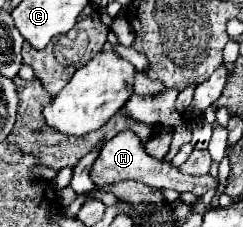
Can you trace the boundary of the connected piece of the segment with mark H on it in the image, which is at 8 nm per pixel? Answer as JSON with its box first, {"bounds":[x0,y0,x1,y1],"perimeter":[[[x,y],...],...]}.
{"bounds":[90,130,218,198],"perimeter":[[[130,130],[116,134],[112,140],[108,140],[100,148],[100,154],[98,154],[98,158],[96,158],[96,162],[92,164],[92,170],[90,170],[90,178],[92,178],[96,188],[104,188],[108,184],[116,184],[116,182],[122,182],[122,180],[138,180],[138,182],[144,182],[144,184],[158,189],[167,188],[179,193],[191,192],[199,198],[212,186],[218,188],[218,178],[212,178],[210,174],[204,176],[183,174],[178,168],[173,167],[169,160],[160,161],[150,158],[146,154],[140,138]]]}

